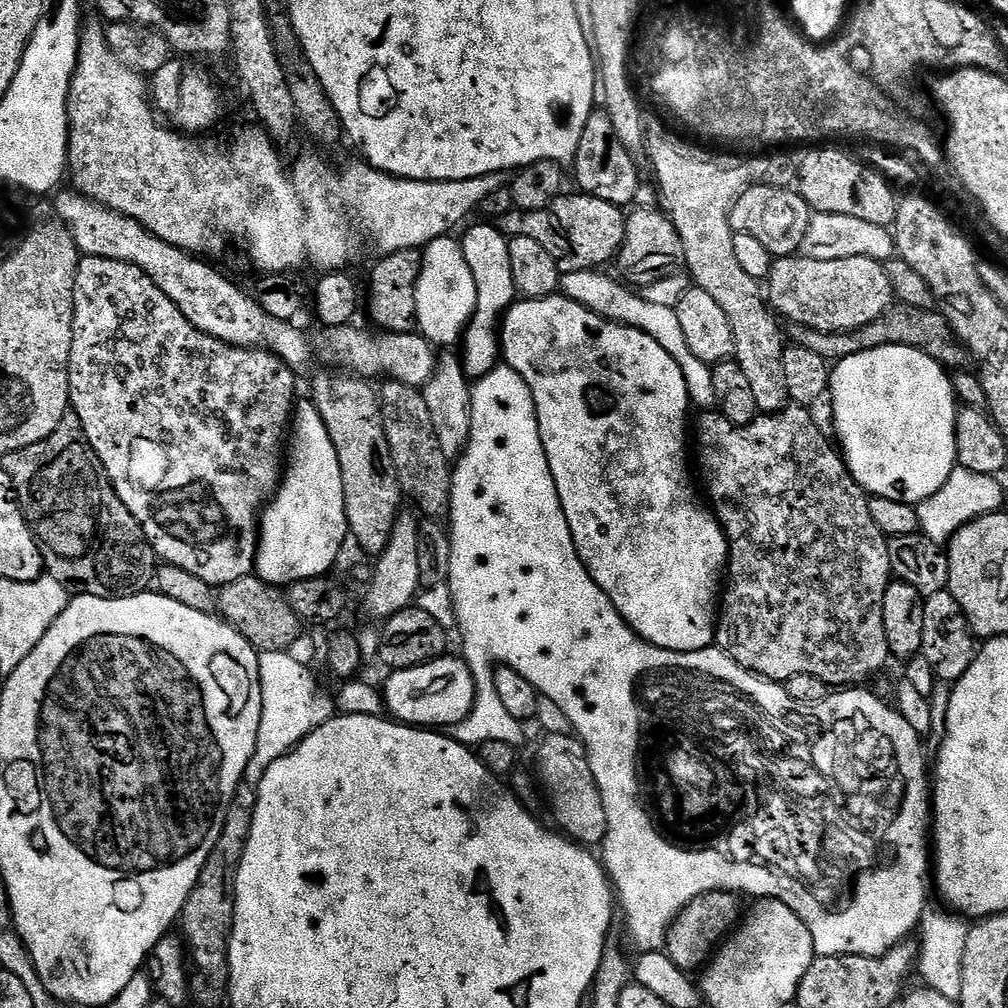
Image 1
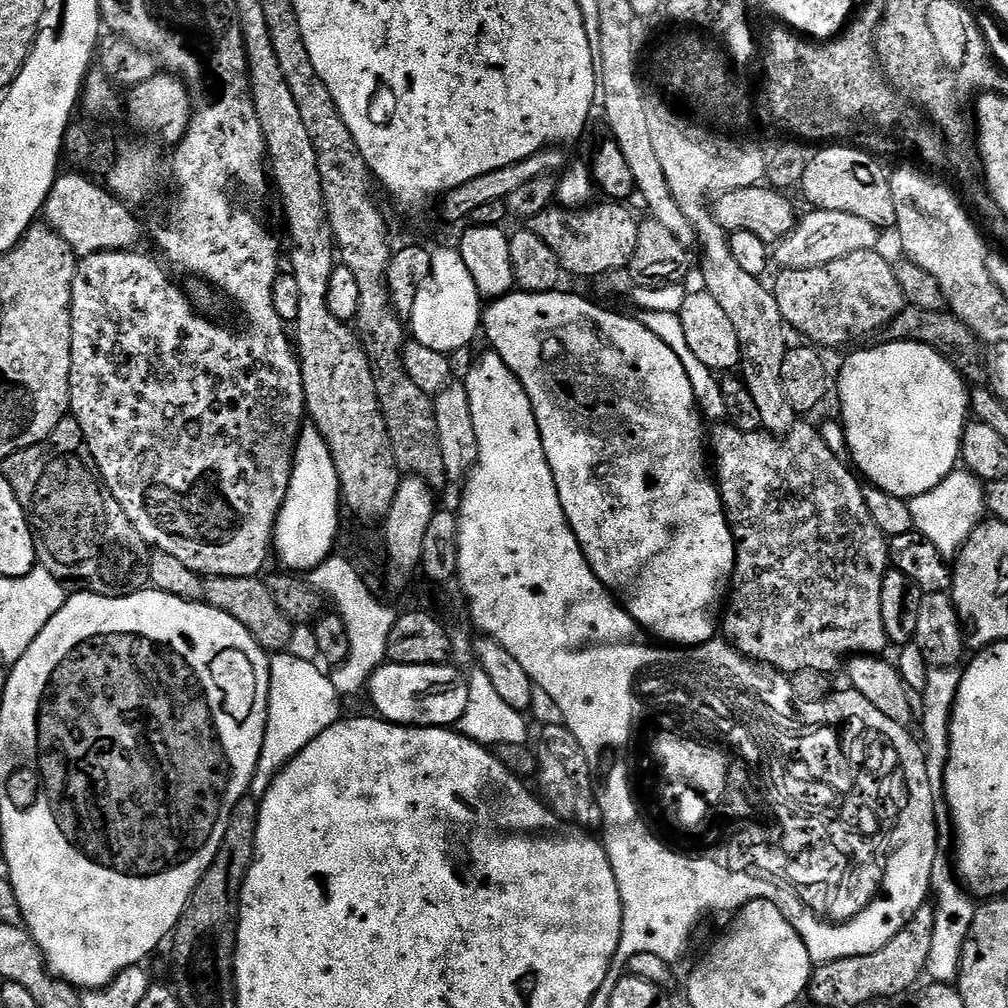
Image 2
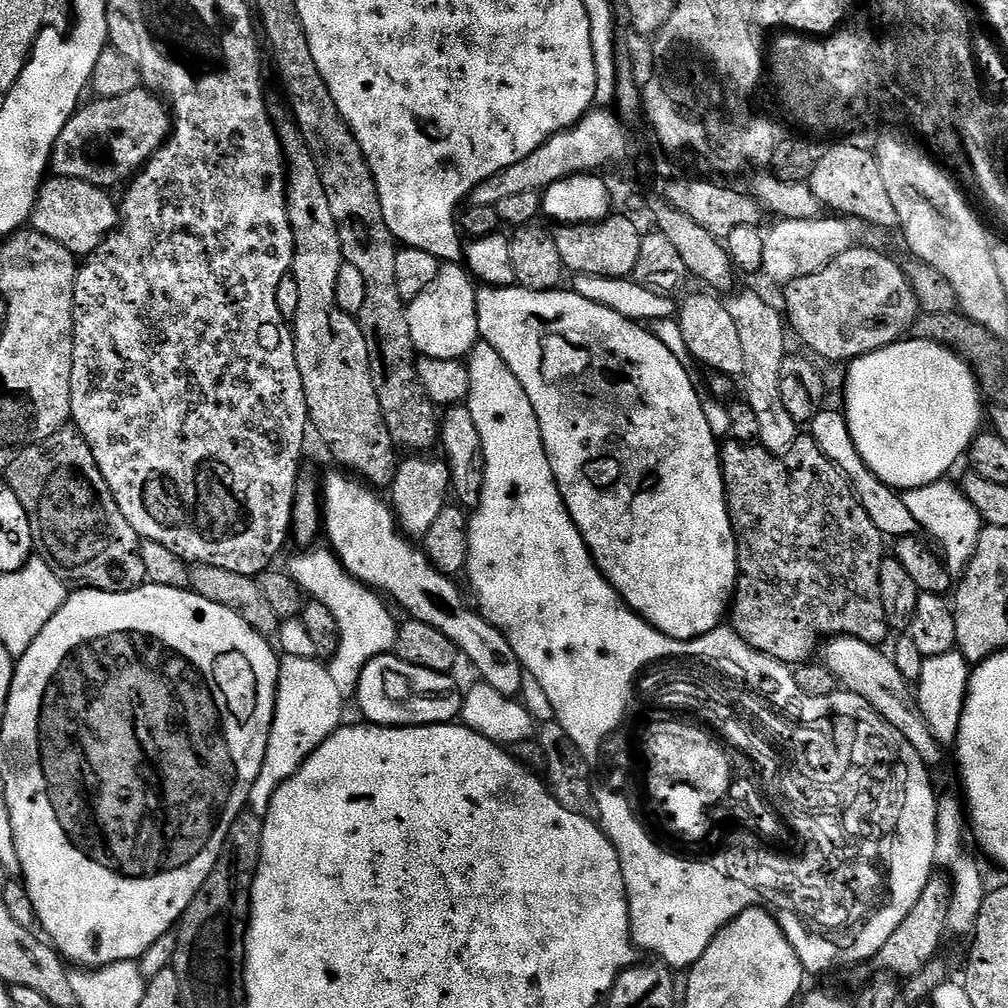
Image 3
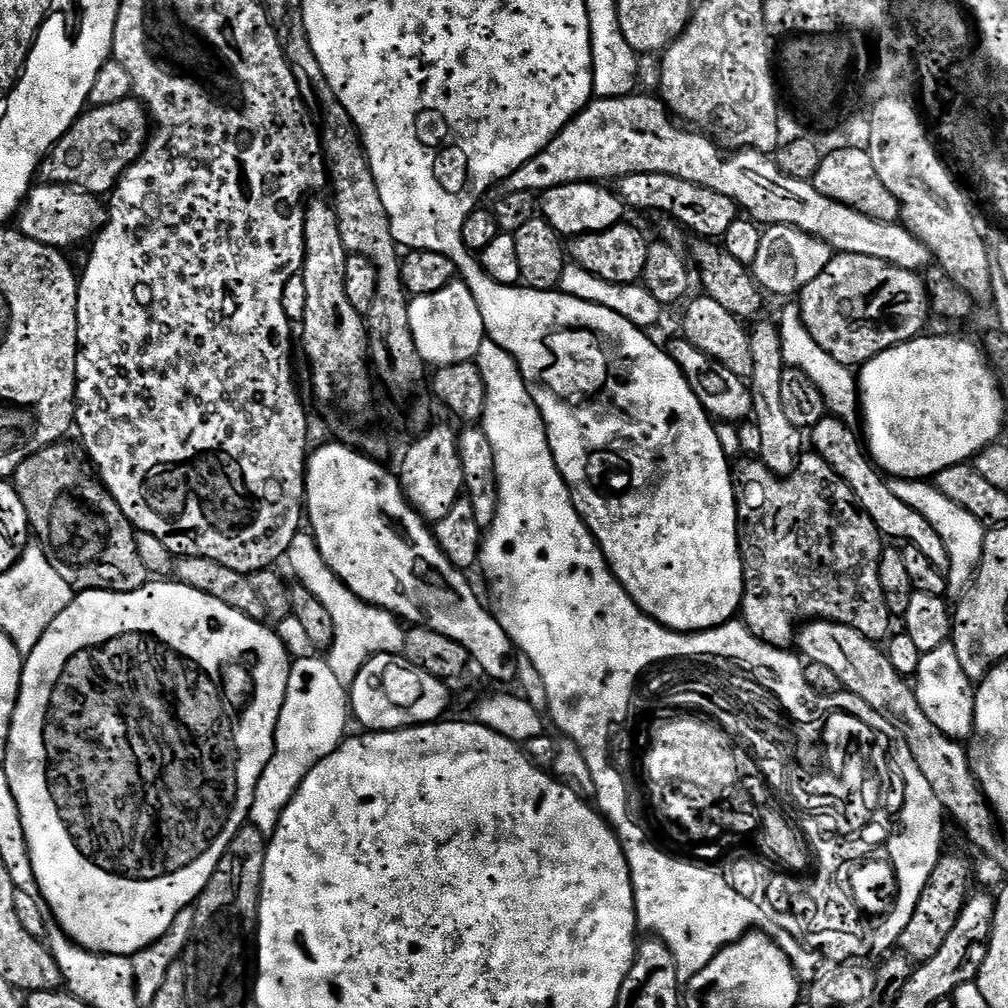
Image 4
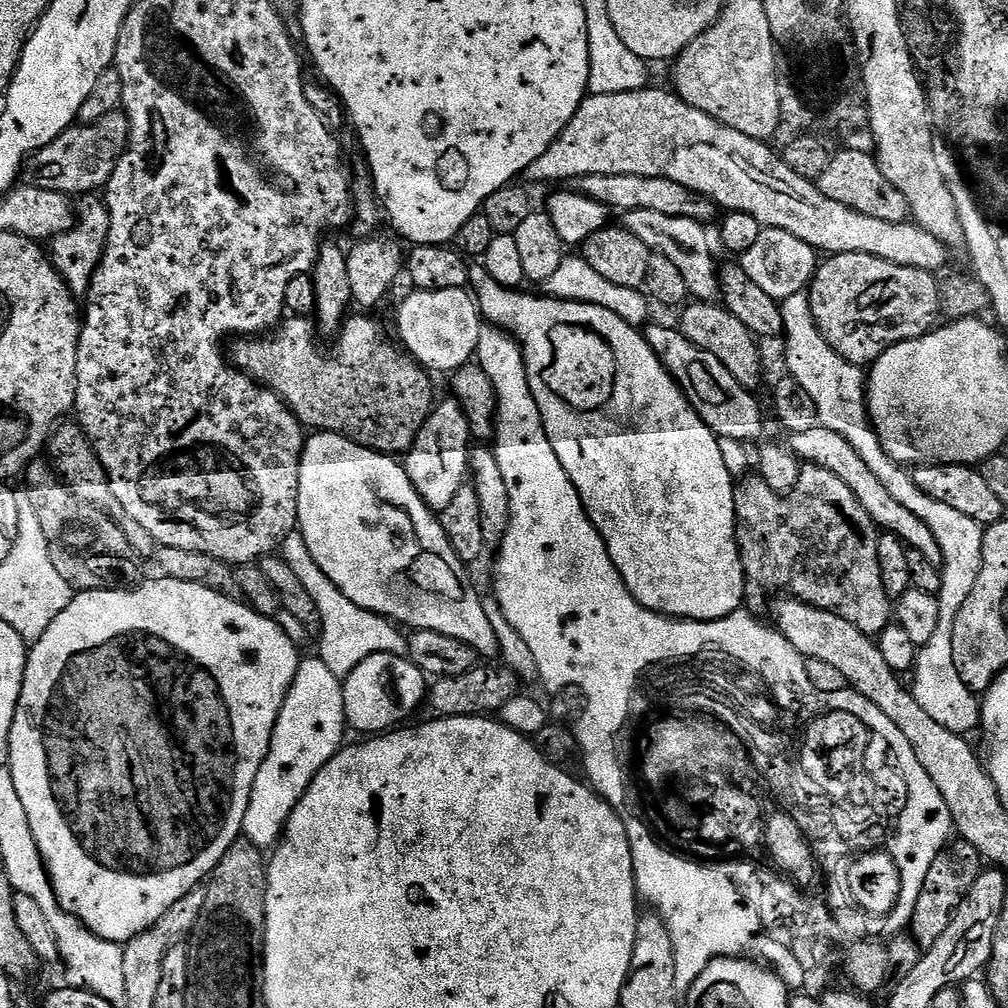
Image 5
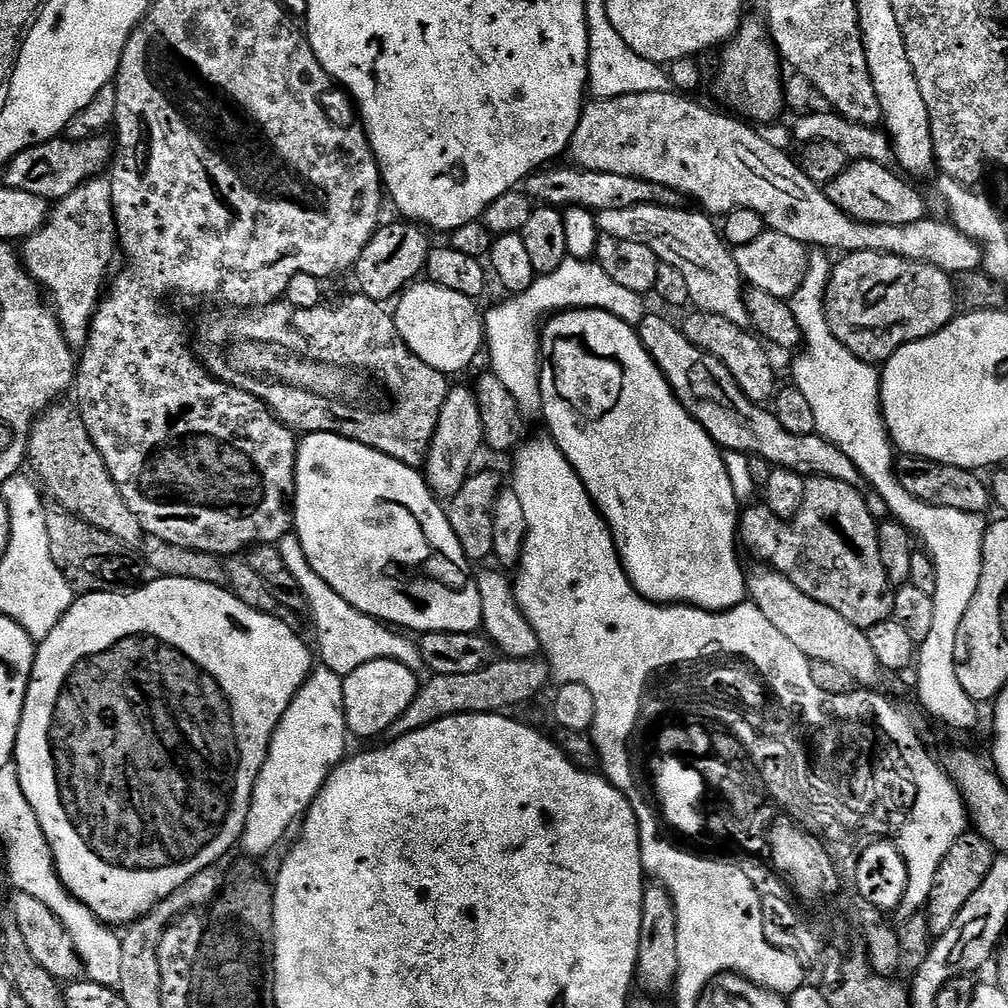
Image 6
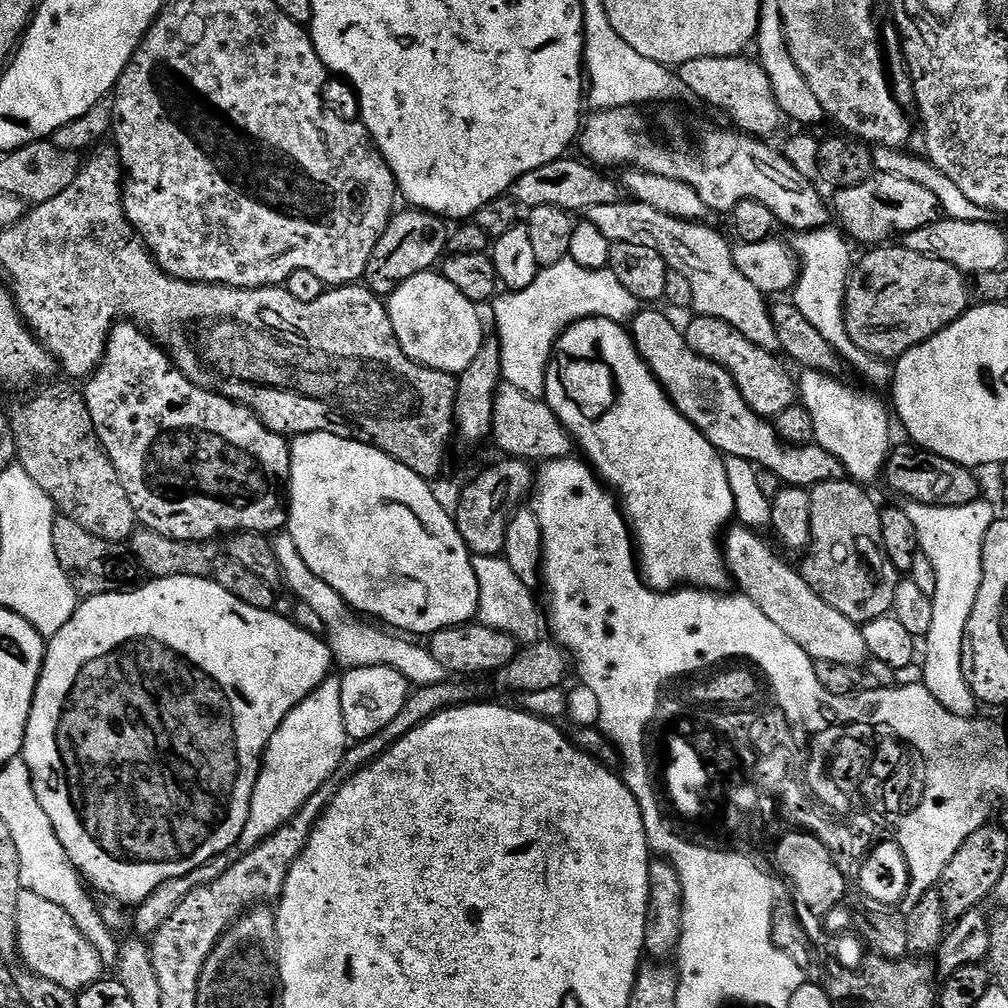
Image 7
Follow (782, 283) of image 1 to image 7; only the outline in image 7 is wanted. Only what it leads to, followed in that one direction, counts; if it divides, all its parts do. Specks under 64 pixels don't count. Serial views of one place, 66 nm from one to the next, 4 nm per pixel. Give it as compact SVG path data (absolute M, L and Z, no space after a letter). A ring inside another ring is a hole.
M876 246L868 252L864 257L855 261L854 267L848 278L848 289L844 295L844 321L846 322L846 330L850 334L850 338L854 338L854 342L862 350L866 350L872 356L880 357L881 361L892 362L901 356L905 356L914 346L918 346L922 342L929 340L934 334L938 334L944 328L948 328L957 318L964 315L970 307L970 284L966 279L965 273L959 272L954 266L950 266L950 262L939 260L933 256L926 254L918 254L914 250L903 246L897 248L888 248L892 246Z

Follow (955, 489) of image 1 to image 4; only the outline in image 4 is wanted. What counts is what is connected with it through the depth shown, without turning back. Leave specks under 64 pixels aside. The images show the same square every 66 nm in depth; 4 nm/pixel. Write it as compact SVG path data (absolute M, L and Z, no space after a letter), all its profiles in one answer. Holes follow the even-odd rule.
M899 478L891 481L892 493L906 506L918 510L921 521L928 524L936 531L938 539L944 543L944 552L948 555L948 568L946 567L946 579L948 581L948 592L954 594L963 593L964 589L972 582L972 577L976 575L976 569L980 566L982 550L984 549L985 525L981 524L974 514L962 510L946 494L939 492L931 483L923 479L902 480Z

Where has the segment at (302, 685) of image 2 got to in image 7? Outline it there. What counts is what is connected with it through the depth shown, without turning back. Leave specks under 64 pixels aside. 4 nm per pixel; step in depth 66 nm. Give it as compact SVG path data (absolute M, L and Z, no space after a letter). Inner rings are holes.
M339 679L323 680L299 706L290 710L280 729L270 738L254 786L248 821L240 836L245 849L277 832L340 767L344 749L350 744L342 722L341 694Z

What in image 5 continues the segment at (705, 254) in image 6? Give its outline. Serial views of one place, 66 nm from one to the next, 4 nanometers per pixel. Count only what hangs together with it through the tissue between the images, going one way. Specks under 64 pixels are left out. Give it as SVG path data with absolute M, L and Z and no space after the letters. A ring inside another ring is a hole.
M634 210L623 213L622 227L630 234L642 238L653 253L670 258L678 266L682 278L686 278L689 297L700 302L712 302L720 294L718 263L712 257L712 244L708 241L705 225L690 218L670 218L666 214L654 214L654 210Z

